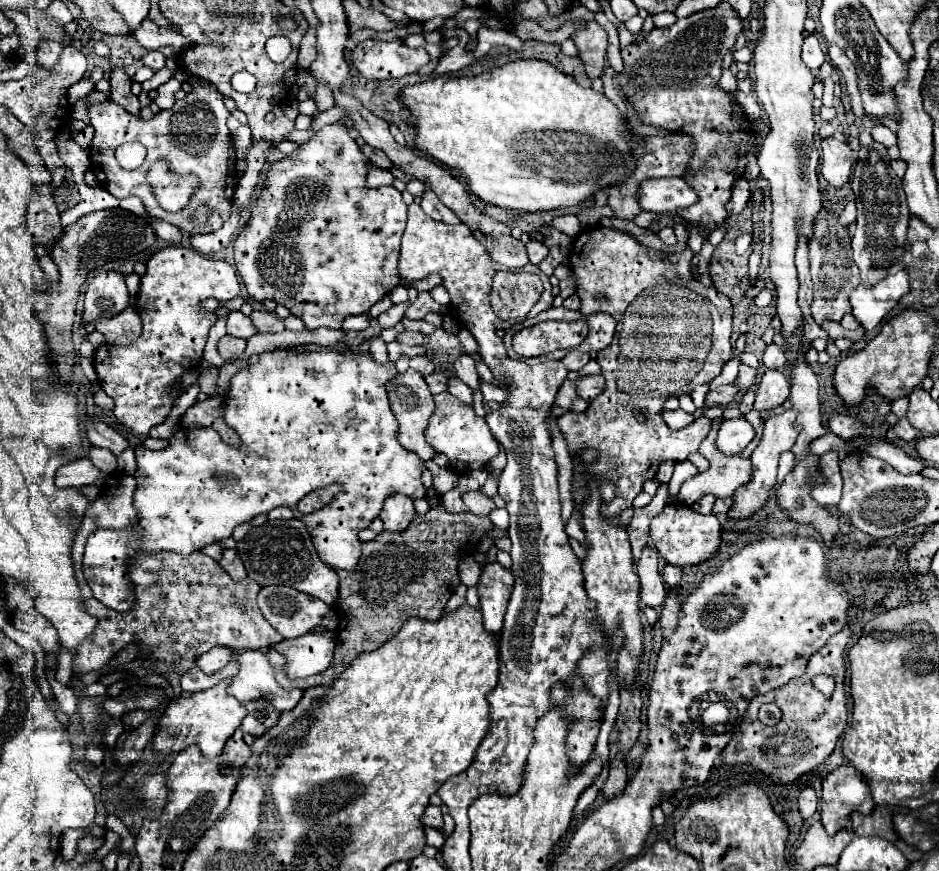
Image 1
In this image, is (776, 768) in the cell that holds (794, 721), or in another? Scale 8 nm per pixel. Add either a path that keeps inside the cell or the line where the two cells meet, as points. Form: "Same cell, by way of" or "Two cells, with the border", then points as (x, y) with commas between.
Same cell, by way of (797, 749)

